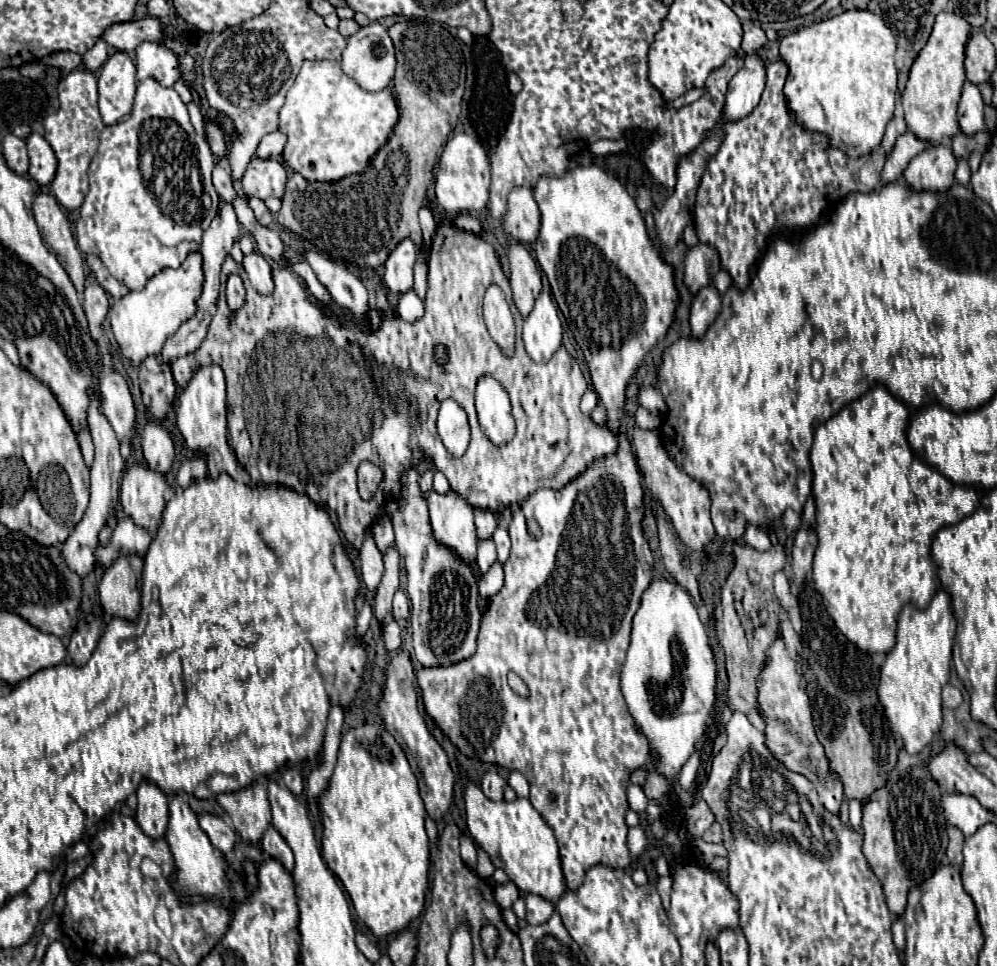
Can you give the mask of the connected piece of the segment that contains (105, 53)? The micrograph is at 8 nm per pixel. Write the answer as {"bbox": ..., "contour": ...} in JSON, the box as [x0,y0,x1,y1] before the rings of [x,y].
{"bbox":[83,39,109,71],"contour":[[[99,39],[99,41],[95,43],[95,47],[89,49],[89,51],[83,55],[83,63],[85,63],[85,67],[87,67],[89,71],[97,71],[97,69],[107,61],[107,57],[109,57],[109,47]]]}

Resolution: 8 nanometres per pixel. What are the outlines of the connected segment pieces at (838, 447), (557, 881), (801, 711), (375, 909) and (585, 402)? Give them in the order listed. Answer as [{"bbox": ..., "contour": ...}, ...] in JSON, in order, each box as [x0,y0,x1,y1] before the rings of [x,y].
[{"bbox":[811,385,979,653],"contour":[[[877,385],[877,387],[869,389],[859,401],[843,407],[835,417],[831,417],[823,425],[819,425],[817,431],[815,431],[815,441],[813,441],[813,449],[811,449],[813,499],[815,499],[815,507],[817,507],[817,537],[819,537],[817,549],[815,549],[815,561],[813,561],[813,587],[821,595],[823,607],[827,609],[827,613],[831,615],[831,619],[835,621],[837,629],[853,645],[857,645],[861,651],[887,653],[887,651],[893,649],[893,645],[895,645],[895,621],[897,621],[897,615],[899,615],[899,611],[901,611],[901,607],[905,603],[913,603],[919,611],[927,609],[929,601],[933,599],[933,595],[939,589],[935,565],[933,565],[931,555],[929,555],[929,547],[931,547],[933,535],[941,527],[955,525],[955,523],[959,523],[959,519],[971,515],[975,511],[977,503],[979,503],[979,495],[977,495],[977,491],[973,491],[973,487],[953,485],[951,479],[947,479],[943,473],[935,471],[935,467],[919,461],[911,453],[909,443],[907,443],[907,437],[905,437],[907,423],[909,423],[909,409],[899,399],[895,399],[893,395],[889,395],[889,391],[883,385]]]},{"bbox":[465,775,565,903],"contour":[[[465,775],[465,815],[473,841],[489,855],[497,869],[503,869],[521,893],[537,893],[553,903],[563,895],[565,881],[561,873],[561,859],[555,837],[549,825],[533,809],[529,799],[515,799],[513,803],[491,801],[483,795],[481,787]]]},{"bbox":[757,635,843,813],"contour":[[[781,635],[773,641],[773,645],[765,653],[765,661],[763,661],[761,673],[757,677],[757,701],[759,701],[761,717],[765,721],[767,749],[789,771],[795,771],[795,773],[807,777],[815,785],[815,789],[819,793],[819,801],[825,805],[827,811],[839,813],[839,805],[843,803],[843,787],[837,781],[837,777],[833,777],[829,773],[827,757],[823,753],[821,743],[815,737],[811,701],[801,683],[799,661],[791,659]]]},{"bbox":[321,725,429,937],"contour":[[[357,725],[343,733],[333,775],[321,795],[323,859],[347,889],[357,917],[375,937],[399,933],[415,919],[425,905],[429,845],[425,835],[425,807],[419,797],[417,777],[405,759],[399,743],[379,725]]]},{"bbox":[581,389,597,417],"contour":[[[587,389],[587,393],[585,393],[583,399],[581,399],[581,413],[583,413],[585,417],[591,417],[595,405],[597,405],[597,393],[591,391],[591,389]]]}]

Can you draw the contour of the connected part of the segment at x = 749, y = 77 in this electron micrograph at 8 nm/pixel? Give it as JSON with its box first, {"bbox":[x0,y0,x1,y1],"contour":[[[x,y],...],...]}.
{"bbox":[723,55,767,121],"contour":[[[745,55],[743,67],[729,83],[723,121],[737,121],[741,117],[747,117],[755,109],[765,87],[765,75],[767,67],[761,55]]]}

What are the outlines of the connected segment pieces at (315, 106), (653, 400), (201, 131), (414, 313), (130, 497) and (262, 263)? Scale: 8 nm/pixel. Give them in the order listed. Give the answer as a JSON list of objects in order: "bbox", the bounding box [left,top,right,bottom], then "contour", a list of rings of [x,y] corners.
[{"bbox":[279,61,399,183],"contour":[[[305,61],[279,111],[279,131],[287,135],[283,163],[303,179],[323,183],[363,173],[373,155],[387,143],[397,119],[399,107],[391,87],[377,93],[363,91],[355,79],[345,75],[339,61]]]},{"bbox":[638,387,667,417],"contour":[[[639,387],[638,401],[651,413],[663,417],[667,412],[666,403],[658,389],[654,387]]]},{"bbox":[189,103,207,137],"contour":[[[189,103],[189,117],[191,117],[191,125],[193,125],[195,133],[201,135],[201,137],[207,137],[207,127],[205,127],[203,115],[201,115],[201,111],[195,103]]]},{"bbox":[395,289,425,323],"contour":[[[411,289],[411,291],[407,291],[407,293],[401,295],[399,305],[397,305],[395,311],[397,311],[397,315],[403,317],[405,321],[413,323],[413,321],[417,321],[417,319],[423,317],[423,313],[425,313],[425,301]]]},{"bbox":[119,465,167,535],"contour":[[[141,465],[129,467],[121,479],[119,503],[125,515],[151,535],[155,535],[159,529],[161,513],[165,507],[165,487],[167,485],[161,473]]]},{"bbox":[243,251,273,295],"contour":[[[253,251],[253,253],[245,255],[245,257],[243,257],[243,267],[245,267],[247,275],[249,275],[251,285],[253,285],[259,293],[269,295],[269,293],[273,291],[271,265],[269,265],[269,261],[267,261],[261,253]]]}]

